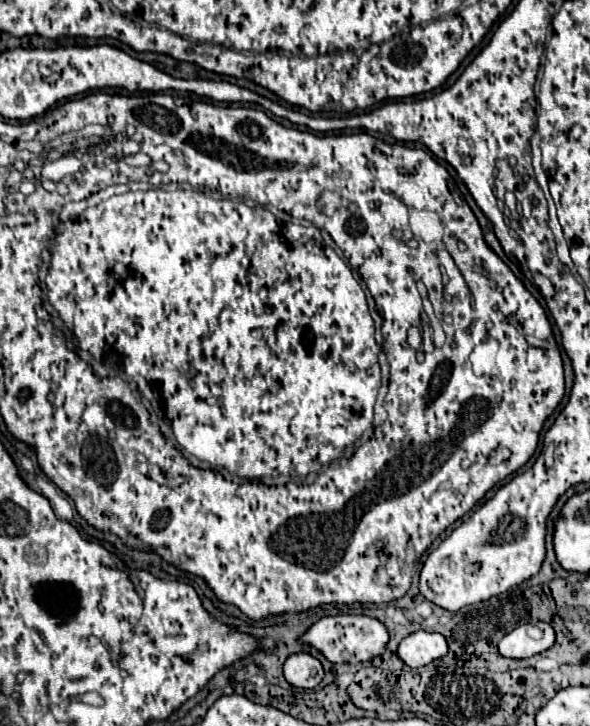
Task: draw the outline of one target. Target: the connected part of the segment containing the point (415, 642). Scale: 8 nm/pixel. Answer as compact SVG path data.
M425 630L405 636L397 648L397 656L411 668L427 666L445 654L447 654L445 638L441 634Z

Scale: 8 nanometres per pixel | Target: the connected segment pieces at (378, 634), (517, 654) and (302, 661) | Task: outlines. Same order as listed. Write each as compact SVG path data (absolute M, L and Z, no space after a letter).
M341 614L341 616L325 616L311 624L301 636L299 642L313 646L319 650L329 662L339 662L339 664L357 664L363 660L369 660L373 656L383 654L385 644L389 640L387 628L369 616L351 616L351 614Z
M547 622L523 624L499 640L499 654L505 658L529 658L545 652L555 642L555 632Z
M301 652L301 654L293 654L285 660L283 674L291 686L315 688L323 678L323 666L317 658Z

